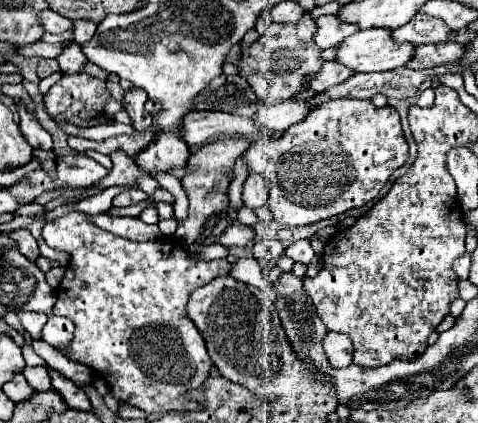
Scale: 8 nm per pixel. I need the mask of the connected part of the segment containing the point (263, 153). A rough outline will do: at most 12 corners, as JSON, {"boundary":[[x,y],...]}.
{"boundary":[[331,99],[243,153],[281,225],[375,199],[399,113]]}

